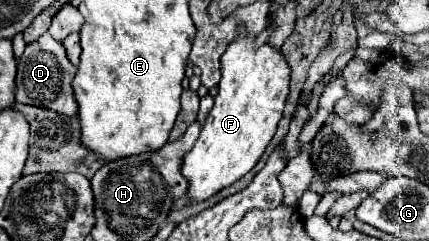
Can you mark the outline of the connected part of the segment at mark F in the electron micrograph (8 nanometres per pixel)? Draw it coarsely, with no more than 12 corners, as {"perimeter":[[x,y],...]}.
{"perimeter":[[239,33],[183,159],[189,199],[249,173],[275,135],[291,67]]}

